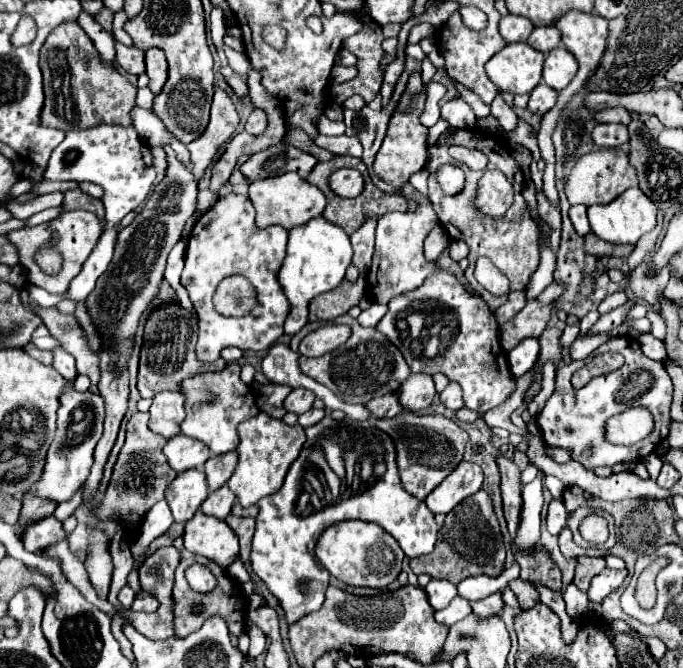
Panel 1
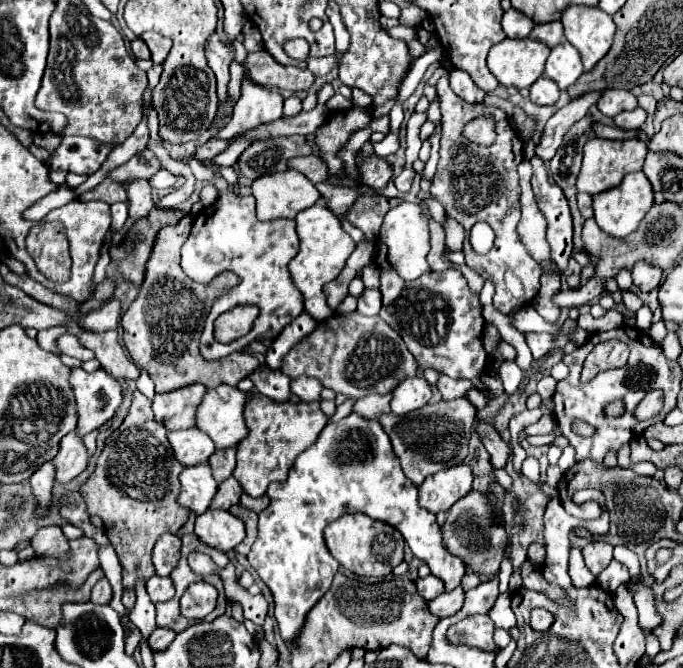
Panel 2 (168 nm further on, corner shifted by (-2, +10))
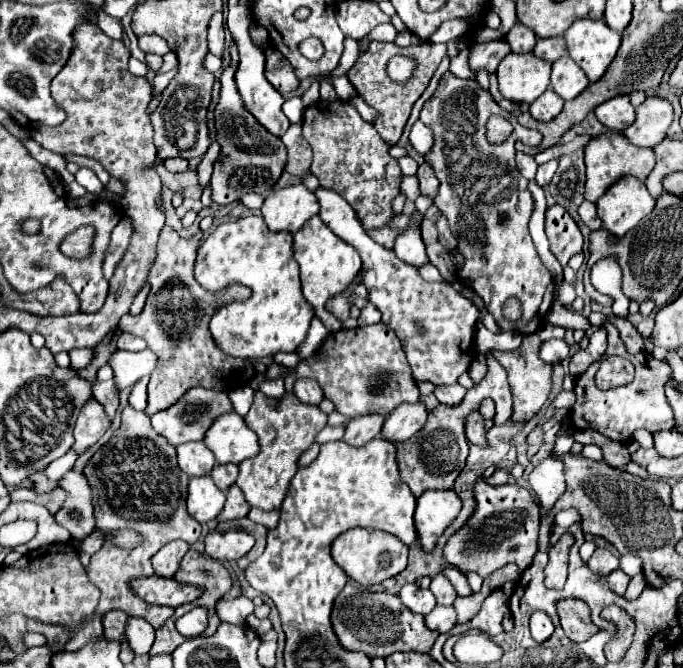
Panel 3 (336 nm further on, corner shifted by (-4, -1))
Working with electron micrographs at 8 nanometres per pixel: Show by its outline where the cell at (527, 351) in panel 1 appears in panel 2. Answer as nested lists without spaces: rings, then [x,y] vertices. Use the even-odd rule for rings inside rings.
[[[525,333],[525,339],[527,339],[527,345],[533,353],[533,359],[539,359],[553,347],[555,337],[549,333]]]

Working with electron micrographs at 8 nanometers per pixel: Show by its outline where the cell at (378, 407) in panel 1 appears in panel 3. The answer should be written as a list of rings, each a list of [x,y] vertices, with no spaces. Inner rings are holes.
[[[369,414],[369,416],[361,416],[361,418],[353,418],[349,420],[347,428],[345,428],[345,436],[343,440],[351,446],[363,446],[369,440],[373,440],[375,436],[379,436],[381,426],[383,426],[385,416],[379,414]]]

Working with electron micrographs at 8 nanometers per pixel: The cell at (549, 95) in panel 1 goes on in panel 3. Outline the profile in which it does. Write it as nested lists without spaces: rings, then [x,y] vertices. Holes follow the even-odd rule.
[[[547,90],[543,96],[539,96],[533,104],[531,104],[531,116],[539,122],[549,122],[553,120],[559,112],[563,110],[563,100],[559,100],[559,96],[555,96],[555,92]]]

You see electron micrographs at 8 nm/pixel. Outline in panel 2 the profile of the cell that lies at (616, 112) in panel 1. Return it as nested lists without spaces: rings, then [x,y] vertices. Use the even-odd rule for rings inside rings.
[[[609,89],[597,101],[597,109],[607,117],[615,117],[617,113],[631,111],[635,107],[637,107],[637,97],[625,89]]]

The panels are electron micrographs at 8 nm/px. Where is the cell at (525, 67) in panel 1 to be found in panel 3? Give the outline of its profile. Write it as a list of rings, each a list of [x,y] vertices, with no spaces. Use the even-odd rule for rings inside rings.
[[[507,54],[499,68],[499,92],[511,102],[531,104],[549,88],[551,64],[533,54]]]

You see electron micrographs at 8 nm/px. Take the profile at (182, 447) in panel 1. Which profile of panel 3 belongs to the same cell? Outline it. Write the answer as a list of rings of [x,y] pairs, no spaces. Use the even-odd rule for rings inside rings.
[[[187,442],[177,446],[179,468],[189,476],[207,476],[215,466],[213,452],[203,442]]]

